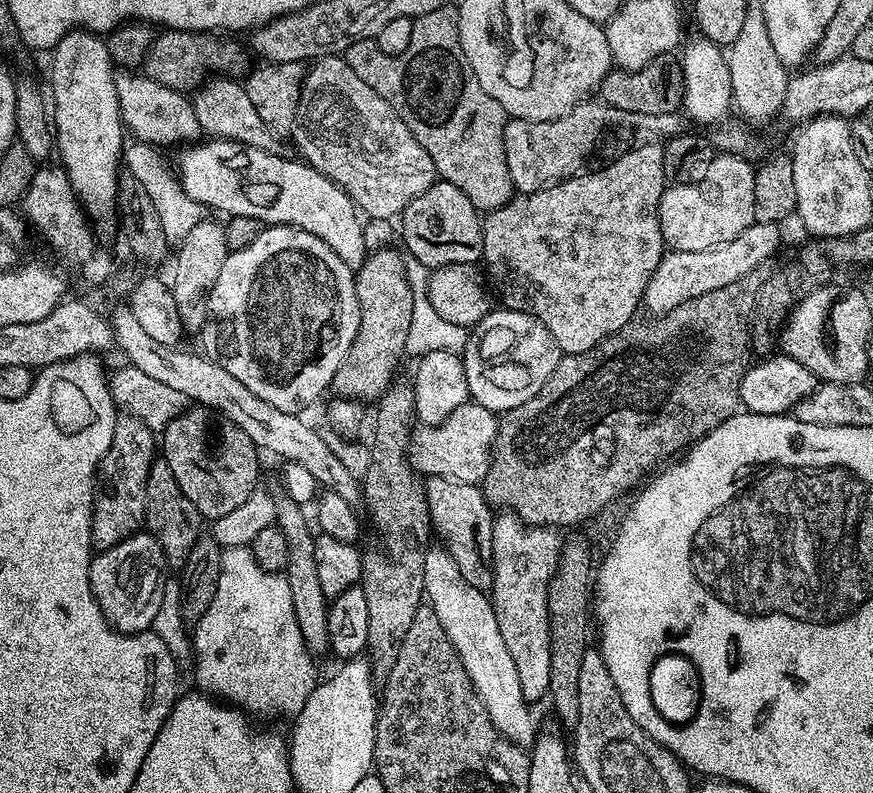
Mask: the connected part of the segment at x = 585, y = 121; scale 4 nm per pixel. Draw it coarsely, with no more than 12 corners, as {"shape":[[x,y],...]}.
{"shape":[[581,102],[546,122],[509,119],[517,193],[577,175],[607,128],[640,144],[681,135],[679,111]]}

